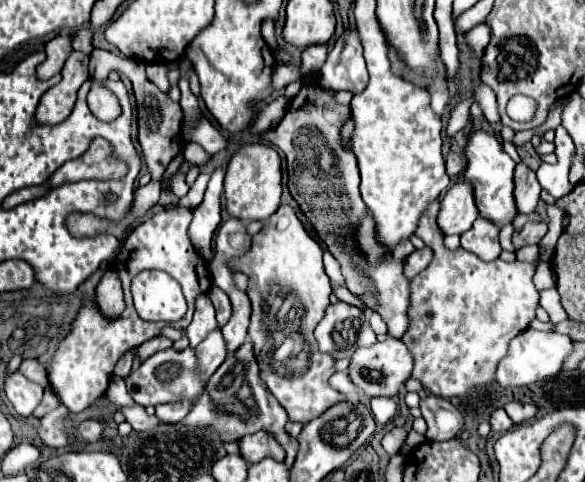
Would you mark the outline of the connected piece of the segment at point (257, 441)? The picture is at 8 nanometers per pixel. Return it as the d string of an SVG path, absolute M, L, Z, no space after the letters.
M260 430L260 432L256 432L256 434L244 436L244 438L240 440L240 452L242 452L242 456L244 456L250 464L260 462L260 460L264 460L266 456L272 456L272 458L276 458L278 462L284 462L284 458L286 458L286 452L284 452L282 444L280 444L276 438L272 438L272 434L266 432L266 430Z

